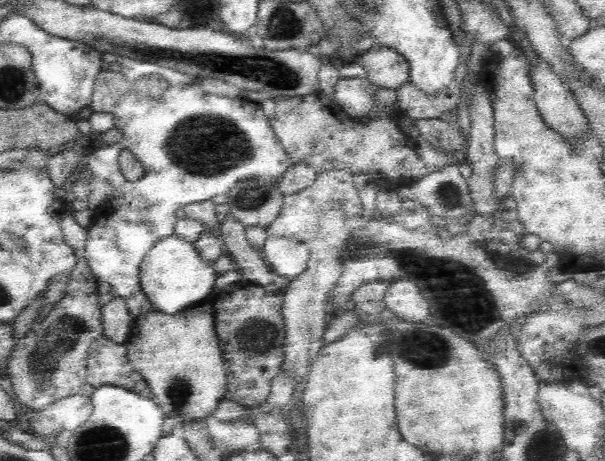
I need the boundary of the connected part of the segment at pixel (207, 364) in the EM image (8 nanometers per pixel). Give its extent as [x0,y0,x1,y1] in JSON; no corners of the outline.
[124,301,227,421]

